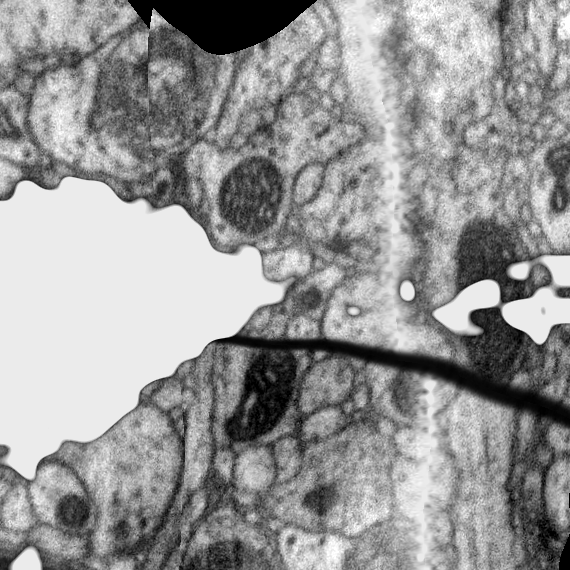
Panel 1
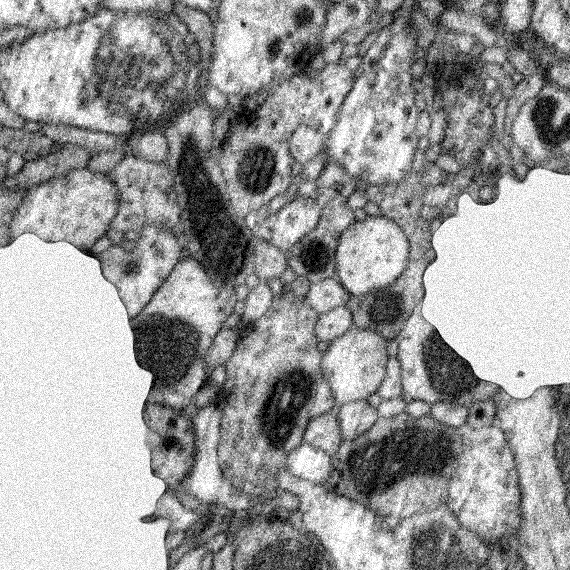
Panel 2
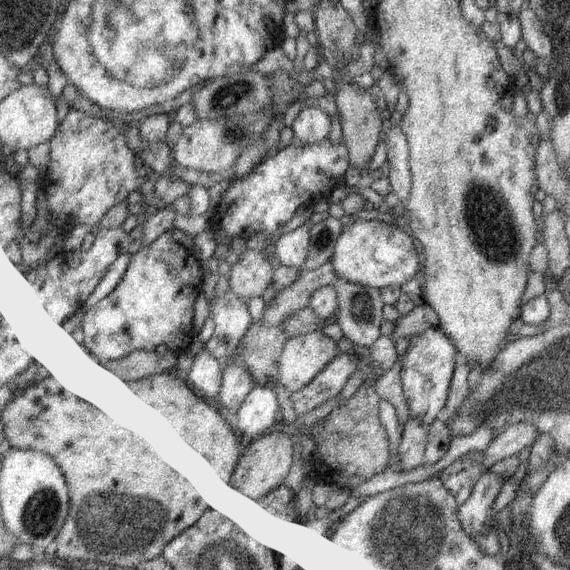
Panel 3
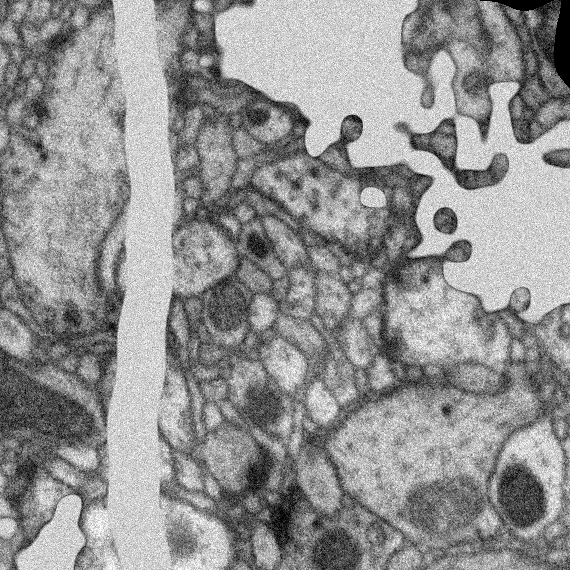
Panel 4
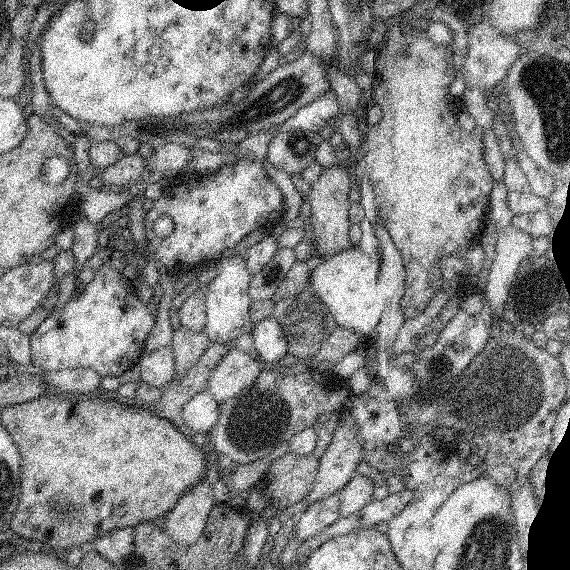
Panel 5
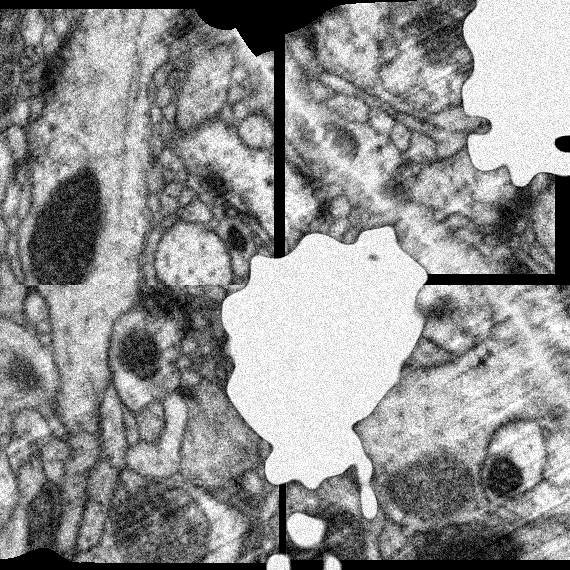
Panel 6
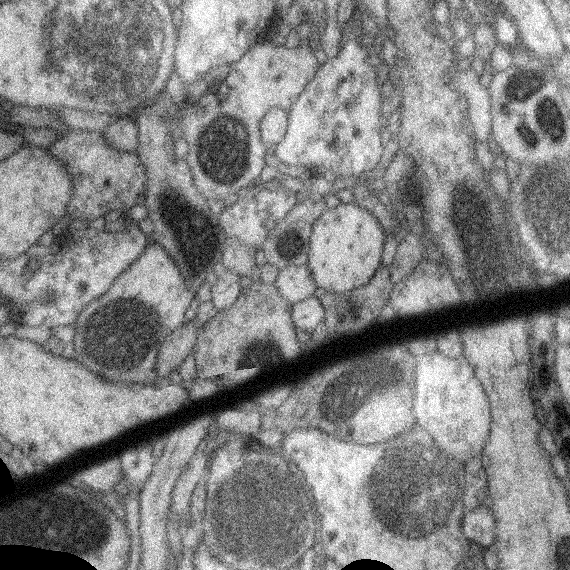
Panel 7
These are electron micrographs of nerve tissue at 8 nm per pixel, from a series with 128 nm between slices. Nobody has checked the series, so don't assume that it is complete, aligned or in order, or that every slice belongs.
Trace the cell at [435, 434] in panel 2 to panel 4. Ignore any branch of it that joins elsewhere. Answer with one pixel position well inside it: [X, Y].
[232, 456]

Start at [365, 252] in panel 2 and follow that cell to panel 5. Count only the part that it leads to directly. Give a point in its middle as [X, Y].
[350, 284]

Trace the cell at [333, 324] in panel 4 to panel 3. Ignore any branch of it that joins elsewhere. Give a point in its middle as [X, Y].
[251, 276]

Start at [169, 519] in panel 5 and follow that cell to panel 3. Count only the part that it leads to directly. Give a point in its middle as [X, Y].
[263, 466]

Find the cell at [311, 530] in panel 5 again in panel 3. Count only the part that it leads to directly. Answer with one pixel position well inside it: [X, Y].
[412, 443]

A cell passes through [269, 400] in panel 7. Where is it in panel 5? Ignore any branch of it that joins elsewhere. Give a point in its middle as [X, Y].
[200, 413]

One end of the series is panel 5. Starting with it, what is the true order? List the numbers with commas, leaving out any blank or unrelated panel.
5, 4, 3, 6, 1, 7, 2

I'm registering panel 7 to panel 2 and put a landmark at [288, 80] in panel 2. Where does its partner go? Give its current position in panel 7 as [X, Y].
[259, 58]

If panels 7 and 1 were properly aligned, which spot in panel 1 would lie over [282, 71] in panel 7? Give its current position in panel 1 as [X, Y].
[326, 127]

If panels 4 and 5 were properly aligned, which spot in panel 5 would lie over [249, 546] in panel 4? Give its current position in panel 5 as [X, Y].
[261, 565]

